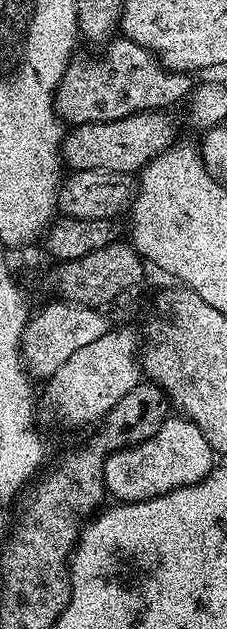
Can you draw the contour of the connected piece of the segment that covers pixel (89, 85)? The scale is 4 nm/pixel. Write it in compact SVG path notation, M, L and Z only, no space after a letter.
M117 37L112 40L104 48L105 51L102 55L89 55L86 59L80 59L80 57L74 58L72 62L70 62L69 67L63 73L63 77L59 81L59 85L57 86L57 90L53 92L53 106L57 108L58 115L61 116L62 120L66 124L76 125L78 123L102 123L103 121L119 121L123 117L131 117L135 113L139 113L140 111L159 111L162 109L172 108L172 103L177 103L186 98L192 92L195 83L188 74L179 72L179 71L170 71L169 68L165 67L163 64L159 62L156 54L146 49L143 45L139 45L135 41L131 41L130 39L124 37Z

